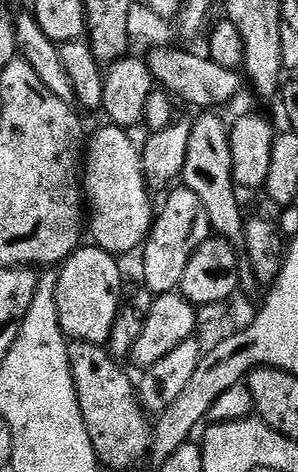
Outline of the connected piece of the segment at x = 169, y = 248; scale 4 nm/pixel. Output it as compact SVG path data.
M175 188L164 198L167 199L160 210L158 207L151 224L151 232L141 247L143 282L151 296L176 293L185 276L185 268L189 268L193 252L197 252L197 248L201 248L201 244L213 234L209 212L205 212L205 204L201 204L195 193L185 188Z

